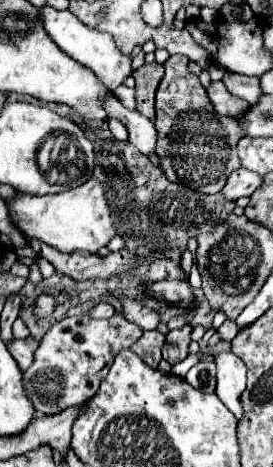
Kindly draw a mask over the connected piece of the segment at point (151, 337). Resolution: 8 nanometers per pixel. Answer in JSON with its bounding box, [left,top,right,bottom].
[130,330,166,368]

